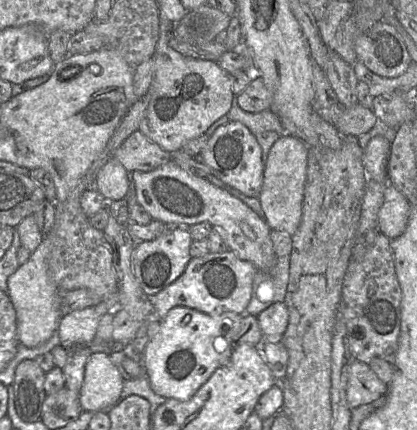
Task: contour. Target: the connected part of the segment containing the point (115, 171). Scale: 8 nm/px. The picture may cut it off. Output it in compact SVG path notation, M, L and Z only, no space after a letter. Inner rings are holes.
M112 156L98 171L92 188L96 188L108 201L125 198L130 186L129 174L120 161Z

